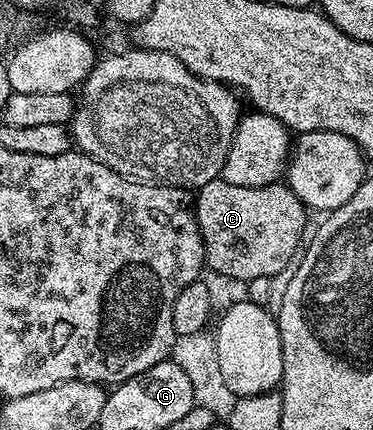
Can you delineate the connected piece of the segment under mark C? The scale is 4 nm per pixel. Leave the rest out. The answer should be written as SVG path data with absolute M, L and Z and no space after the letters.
M216 178L203 184L196 191L195 213L205 249L205 266L208 269L218 270L225 278L238 278L241 284L248 284L256 278L273 280L276 279L276 274L284 275L298 257L303 239L306 237L307 208L301 203L299 196L291 192L288 184L281 182L272 182L259 188L239 188L239 184L227 184L227 180Z

